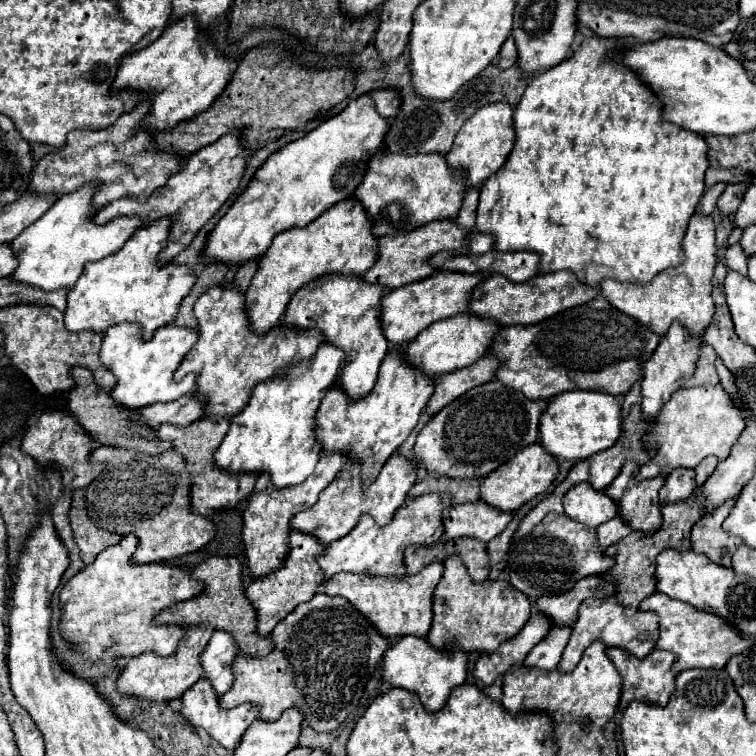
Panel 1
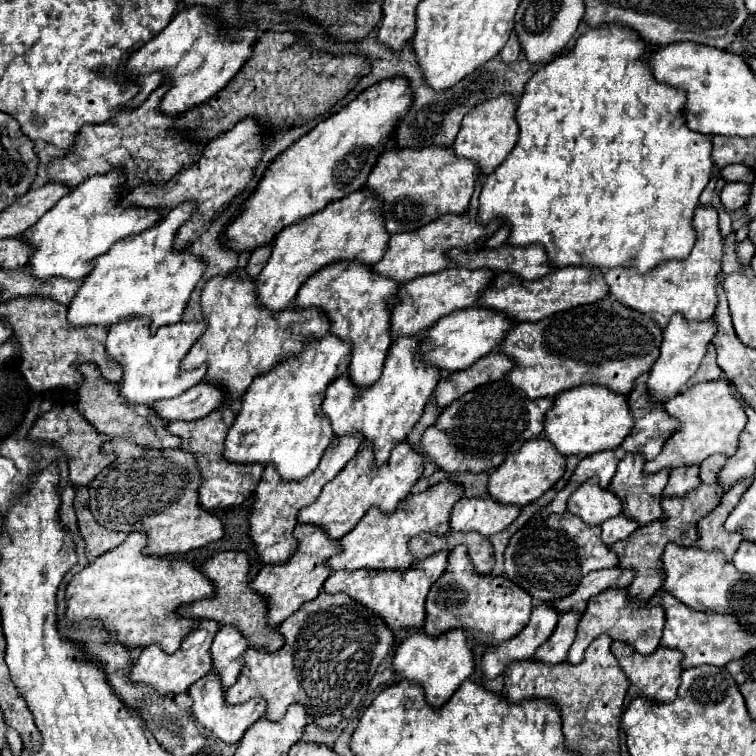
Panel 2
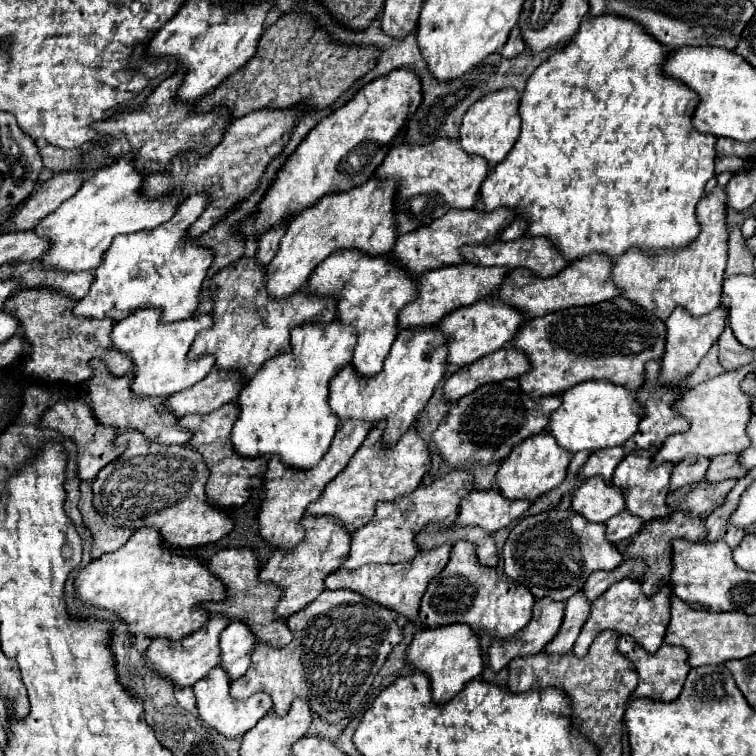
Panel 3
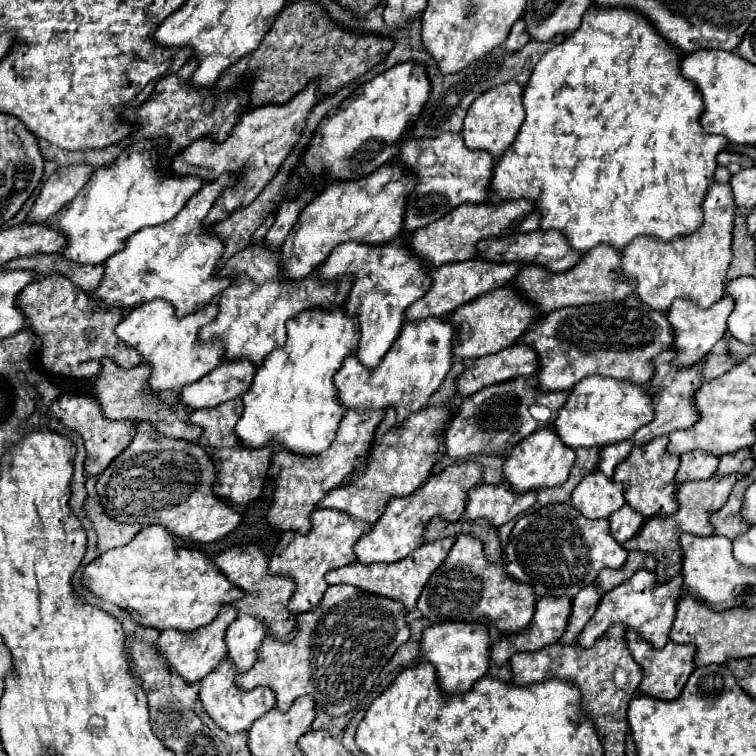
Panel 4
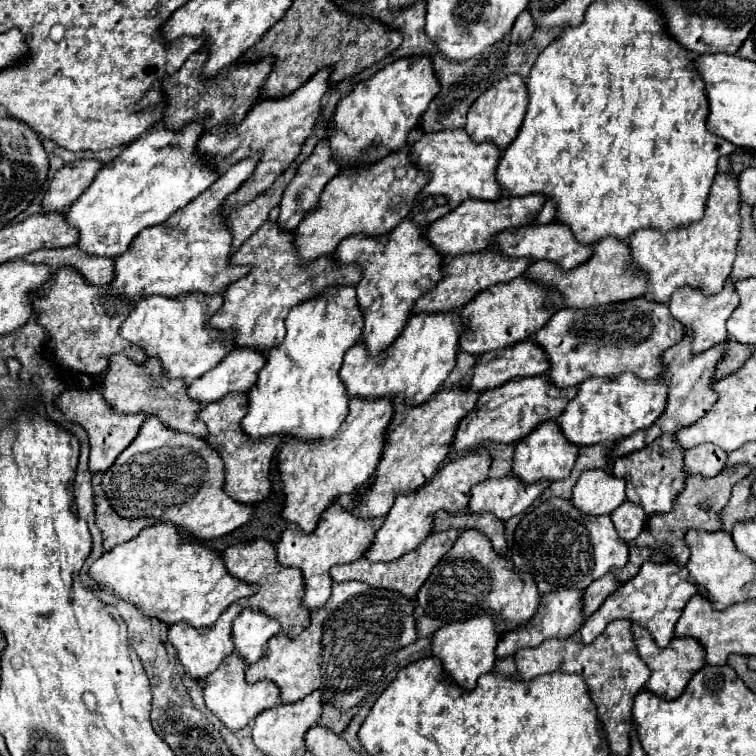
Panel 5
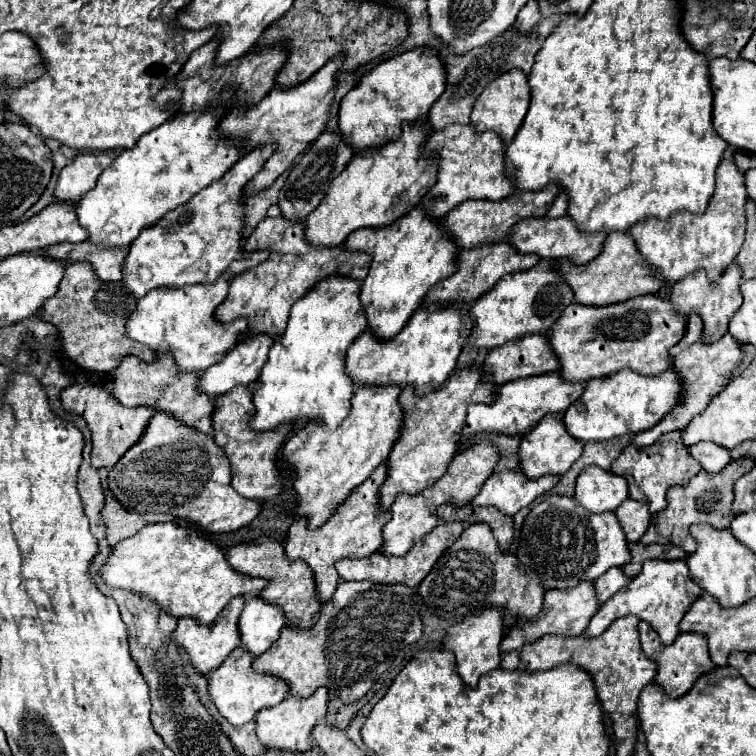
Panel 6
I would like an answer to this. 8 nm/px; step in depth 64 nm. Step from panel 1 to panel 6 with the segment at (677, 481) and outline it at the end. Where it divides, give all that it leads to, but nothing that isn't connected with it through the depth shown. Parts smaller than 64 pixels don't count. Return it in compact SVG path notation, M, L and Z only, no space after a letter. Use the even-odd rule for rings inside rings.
M700 442L700 444L694 444L692 448L688 448L690 454L698 460L698 464L702 466L702 470L710 472L710 474L716 474L720 472L732 458L730 458L730 452L720 448L718 444L712 444L712 442Z

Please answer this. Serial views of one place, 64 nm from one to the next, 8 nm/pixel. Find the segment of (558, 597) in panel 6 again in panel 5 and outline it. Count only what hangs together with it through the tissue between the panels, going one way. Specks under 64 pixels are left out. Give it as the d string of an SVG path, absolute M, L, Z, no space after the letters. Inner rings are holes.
M560 590L560 592L542 594L538 612L534 614L534 624L528 622L526 626L508 632L498 642L496 656L498 658L508 658L508 656L516 654L520 648L536 648L544 640L550 640L550 638L568 638L568 636L576 634L580 630L580 624L582 624L582 614L580 614L582 604L580 604L580 598L582 598L582 592L572 592L572 590Z

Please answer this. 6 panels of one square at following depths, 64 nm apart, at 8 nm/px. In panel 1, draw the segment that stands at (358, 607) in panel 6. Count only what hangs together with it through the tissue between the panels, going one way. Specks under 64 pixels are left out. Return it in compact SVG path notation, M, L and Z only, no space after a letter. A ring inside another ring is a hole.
M324 592L314 594L312 600L296 606L292 614L288 614L276 624L270 638L274 642L274 650L268 656L236 656L232 664L234 684L220 698L220 708L234 708L244 702L250 702L260 708L258 718L264 722L278 720L280 714L288 708L298 708L304 714L304 722L308 722L308 726L316 732L334 732L344 722L344 718L356 708L366 682L372 678L380 656L388 646L388 642L372 628L372 624L368 624L368 620L360 616L360 612L354 612L354 608L344 598L332 598Z

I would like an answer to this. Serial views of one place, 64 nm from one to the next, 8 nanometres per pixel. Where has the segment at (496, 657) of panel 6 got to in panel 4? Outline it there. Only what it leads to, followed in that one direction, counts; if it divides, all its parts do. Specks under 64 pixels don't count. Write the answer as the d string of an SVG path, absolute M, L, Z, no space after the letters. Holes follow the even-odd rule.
M442 622L428 626L422 632L420 640L420 654L426 662L430 662L436 670L436 682L444 696L462 694L472 688L472 684L482 678L488 670L490 660L490 644L488 644L488 630L482 624L468 624L468 622Z

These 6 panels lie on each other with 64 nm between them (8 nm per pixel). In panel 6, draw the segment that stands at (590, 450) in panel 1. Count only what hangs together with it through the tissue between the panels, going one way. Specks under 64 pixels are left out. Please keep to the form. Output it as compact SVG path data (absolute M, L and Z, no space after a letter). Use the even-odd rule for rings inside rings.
M626 368L624 372L616 372L614 376L588 380L582 396L564 412L562 420L568 434L580 442L610 440L652 428L672 410L672 404L676 404L678 396L680 384L676 384L676 376L672 376L672 370L666 370L660 376L638 376L636 372Z

